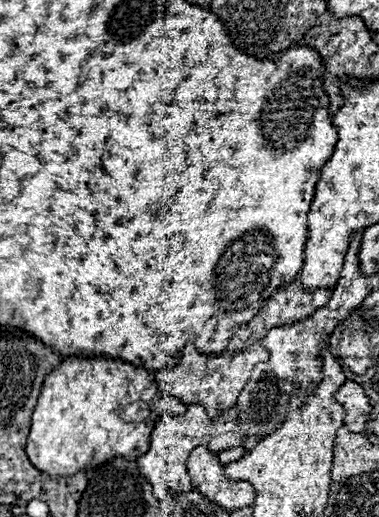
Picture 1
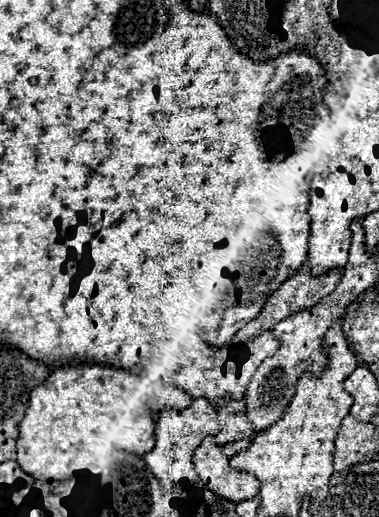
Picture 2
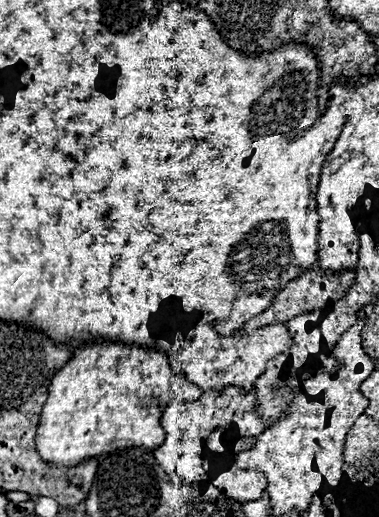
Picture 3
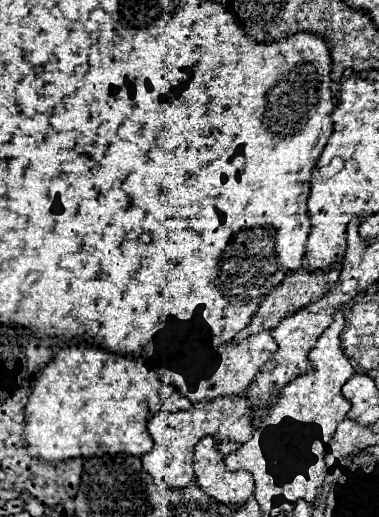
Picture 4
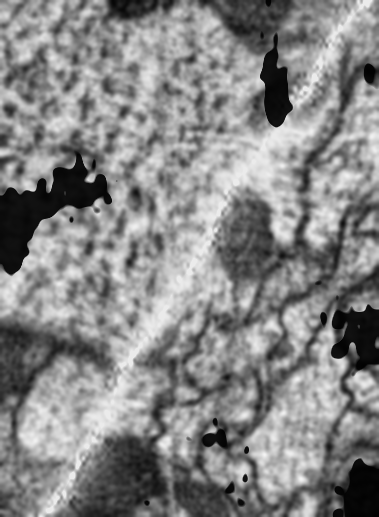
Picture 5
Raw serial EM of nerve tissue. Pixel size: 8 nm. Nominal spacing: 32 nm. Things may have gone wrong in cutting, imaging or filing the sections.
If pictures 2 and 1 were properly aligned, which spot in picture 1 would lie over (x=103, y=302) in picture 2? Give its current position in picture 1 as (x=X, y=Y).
(x=109, y=295)

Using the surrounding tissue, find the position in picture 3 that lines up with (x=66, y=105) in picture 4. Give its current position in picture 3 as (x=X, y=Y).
(x=48, y=103)

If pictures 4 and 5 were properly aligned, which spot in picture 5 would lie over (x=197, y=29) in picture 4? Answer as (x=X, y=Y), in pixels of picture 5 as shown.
(x=190, y=29)

